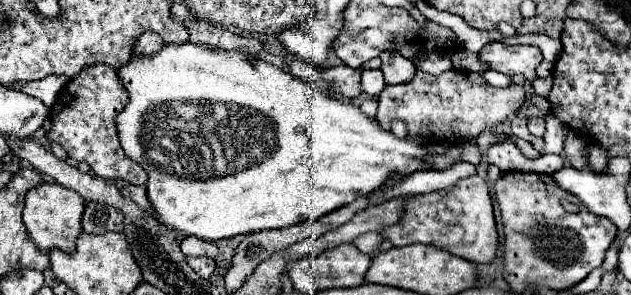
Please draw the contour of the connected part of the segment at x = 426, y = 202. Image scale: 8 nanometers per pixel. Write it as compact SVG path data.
M479 175L461 179L455 187L445 191L417 195L413 199L409 197L405 217L399 223L381 231L381 235L383 239L389 239L395 247L405 247L411 243L427 243L451 255L459 255L471 263L493 261L499 243L489 187Z

